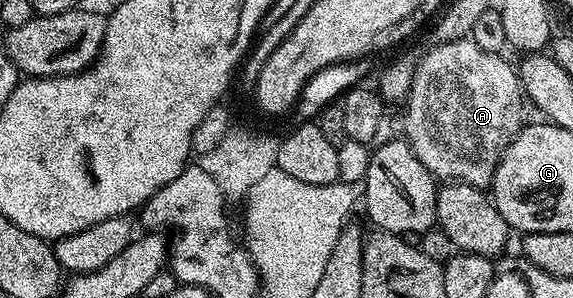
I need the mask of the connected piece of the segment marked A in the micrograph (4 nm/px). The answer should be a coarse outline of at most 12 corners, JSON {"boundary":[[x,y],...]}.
{"boundary":[[468,38],[417,61],[405,139],[483,190],[524,127],[522,82]]}

